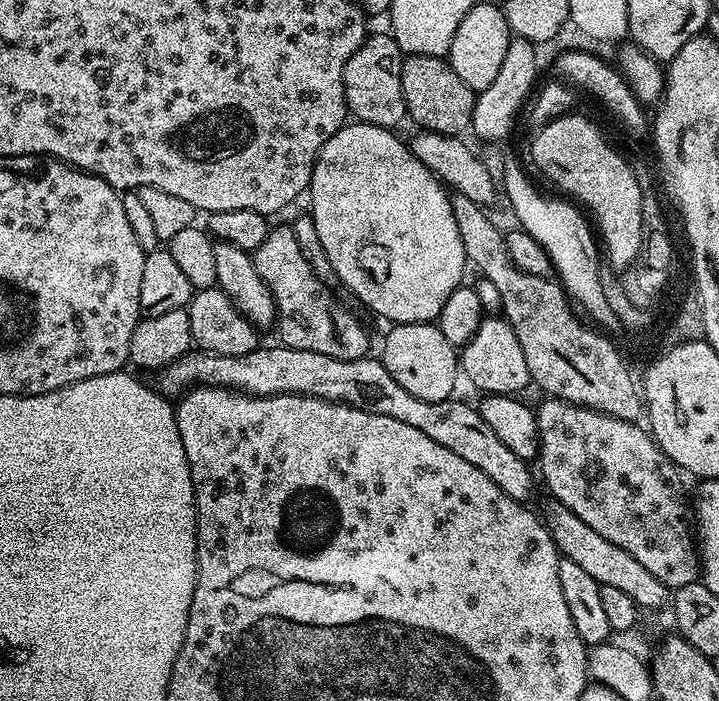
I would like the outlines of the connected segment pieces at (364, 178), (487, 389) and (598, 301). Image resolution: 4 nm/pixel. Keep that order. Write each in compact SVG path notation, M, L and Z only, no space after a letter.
M348 122L345 123L343 128L340 128L336 133L328 139L326 146L322 146L322 150L318 154L316 159L316 165L312 168L312 183L308 185L307 195L312 196L312 208L310 208L310 215L314 218L314 226L318 230L318 242L322 242L322 250L326 250L326 258L330 258L330 266L334 266L336 271L337 281L342 285L345 284L370 311L376 316L381 316L384 320L392 320L393 325L397 324L427 324L435 321L439 317L442 306L446 306L446 298L450 298L450 294L454 294L456 288L461 287L462 281L460 280L464 276L464 268L466 269L466 261L464 258L464 247L462 246L462 234L458 234L458 222L454 222L454 214L452 213L452 196L450 195L449 189L445 185L440 183L431 170L419 160L417 156L412 153L411 147L407 143L404 144L396 137L397 133L390 128L379 128L373 124L362 124L359 122Z
M492 314L483 320L478 326L478 334L470 338L470 342L463 345L458 356L458 368L464 376L480 391L480 394L491 394L494 396L516 396L524 387L529 387L530 370L526 370L526 358L522 354L522 346L518 346L518 338L508 321L499 315Z
M513 149L510 152L507 152L507 154L504 156L504 168L502 171L499 171L499 179L500 179L500 186L504 195L504 192L508 198L508 202L519 222L517 224L523 231L526 231L540 246L542 246L543 249L546 250L547 256L550 258L553 266L553 271L557 274L559 283L561 284L561 287L564 289L565 292L569 295L569 297L581 308L581 311L583 310L594 320L592 321L597 327L600 327L603 329L603 331L610 336L615 336L614 334L623 333L624 327L621 324L620 316L615 312L614 308L610 306L610 302L607 301L605 295L604 295L604 288L605 283L602 281L602 278L600 276L600 260L602 264L602 258L600 255L600 246L597 242L595 233L593 232L593 229L591 228L591 225L589 224L589 221L587 220L587 217L585 218L578 212L580 211L573 203L570 203L569 201L566 201L565 199L559 198L560 200L556 200L554 198L548 198L546 196L542 196L539 192L539 190L528 180L527 174L524 172L523 168L520 166L520 162L518 160L518 152Z

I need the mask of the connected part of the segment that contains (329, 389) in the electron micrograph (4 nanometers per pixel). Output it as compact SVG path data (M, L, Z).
M257 346L249 356L215 356L213 352L193 350L182 358L159 369L158 388L165 397L180 398L190 388L197 386L219 386L234 388L250 396L313 396L319 400L332 400L335 404L349 404L374 414L386 414L386 418L398 418L414 430L422 430L426 438L434 438L438 446L454 450L458 458L466 458L470 466L478 466L510 498L521 502L531 501L532 472L529 461L518 458L498 442L498 434L486 426L479 411L457 398L442 402L422 402L414 398L410 390L402 390L398 382L379 360L339 360L330 354L314 354L314 350L294 350L283 346L264 348Z

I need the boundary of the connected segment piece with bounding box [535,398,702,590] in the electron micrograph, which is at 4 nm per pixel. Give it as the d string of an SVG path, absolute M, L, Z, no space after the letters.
M544 398L541 401L540 408L538 404L535 409L540 435L538 465L545 486L552 491L551 499L574 510L574 514L578 514L590 530L602 534L606 542L614 542L614 546L622 546L630 558L638 558L638 562L670 590L697 583L702 576L698 544L694 539L686 496L676 489L678 469L651 435L631 420L619 420L565 400Z

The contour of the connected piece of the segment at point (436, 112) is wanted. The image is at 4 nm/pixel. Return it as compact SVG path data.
M405 55L400 77L402 78L402 94L408 107L408 116L414 123L420 124L416 126L425 132L437 132L447 136L460 136L471 129L477 93L472 92L470 86L466 86L466 82L458 78L458 74L454 74L447 59L438 56Z

